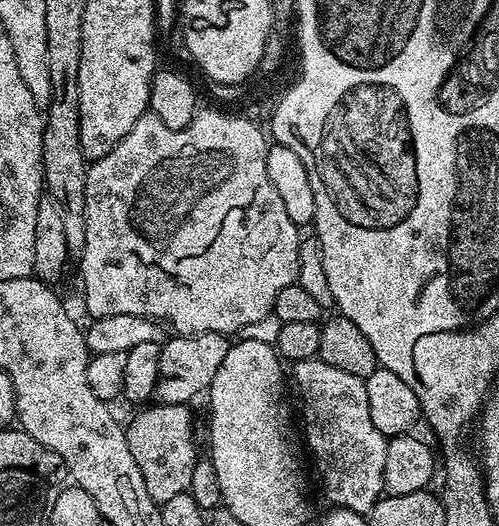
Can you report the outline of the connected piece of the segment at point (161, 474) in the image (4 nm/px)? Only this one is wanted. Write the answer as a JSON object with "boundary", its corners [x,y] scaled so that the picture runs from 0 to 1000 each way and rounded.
{"boundary":[[[313,764],[275,781],[281,785],[265,800],[255,800],[261,863],[269,863],[277,894],[285,894],[285,916],[293,916],[293,939],[301,939],[301,947],[313,958],[341,954],[349,939],[375,935],[381,924],[381,907],[389,901],[389,886],[397,873],[393,821],[385,816],[381,778],[377,768]]]}

